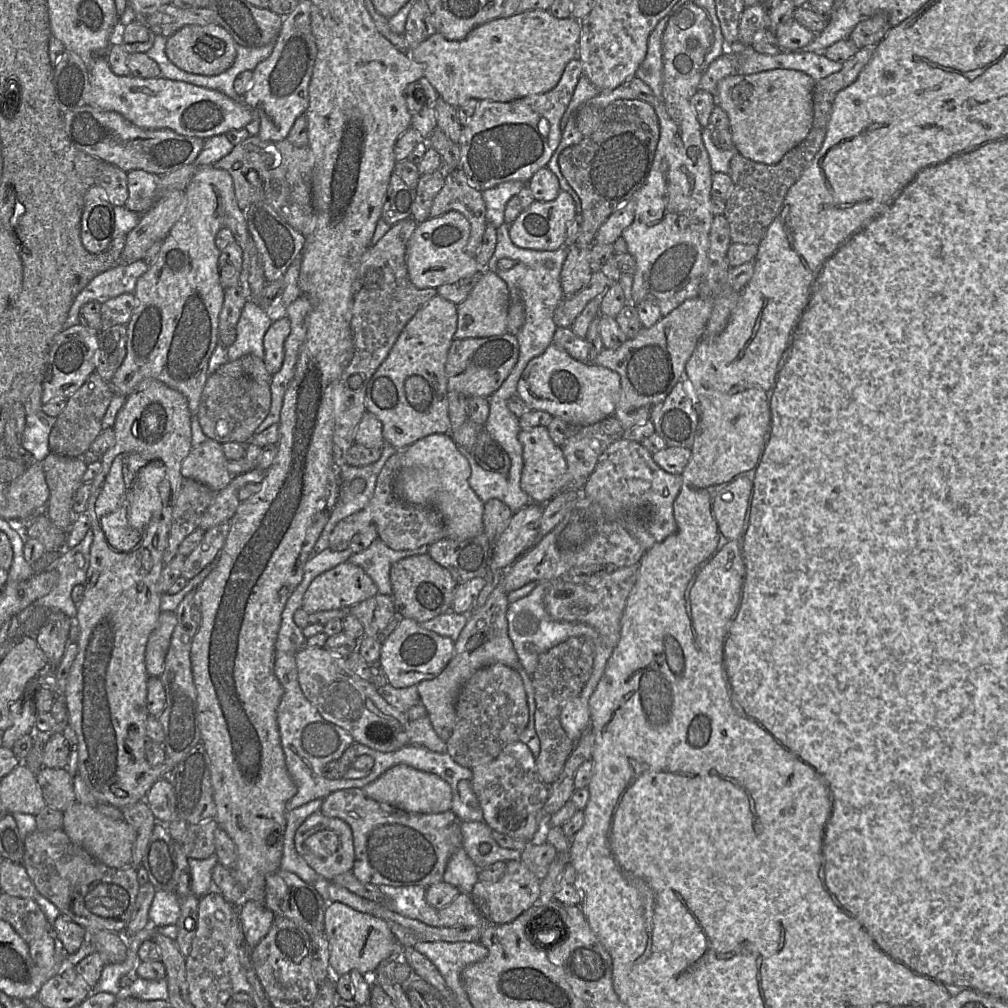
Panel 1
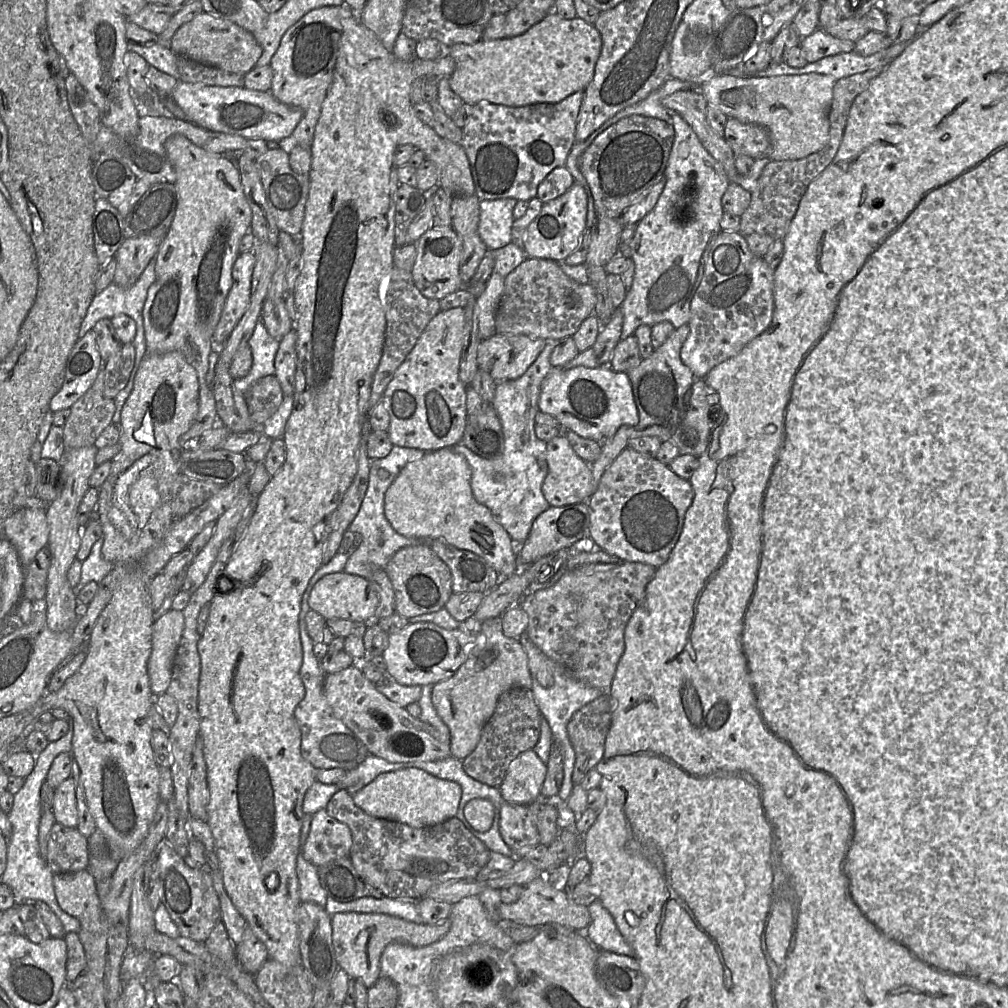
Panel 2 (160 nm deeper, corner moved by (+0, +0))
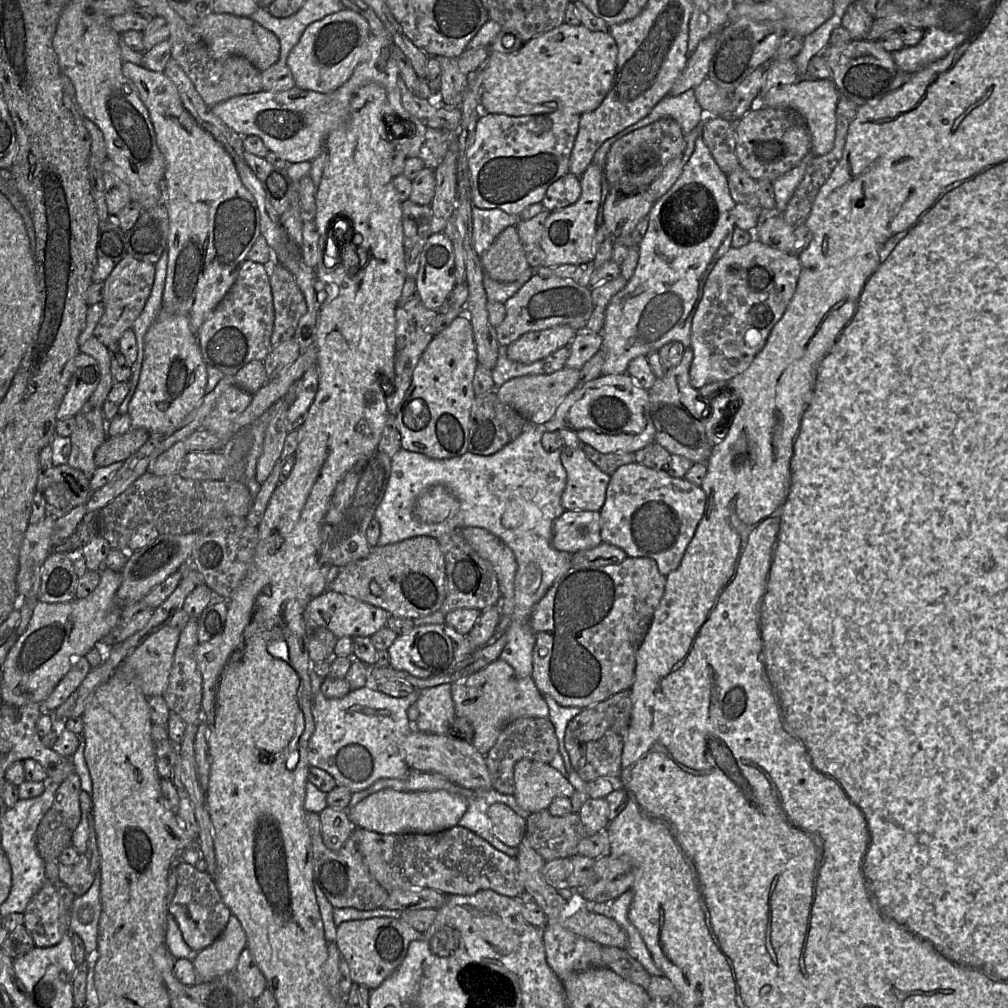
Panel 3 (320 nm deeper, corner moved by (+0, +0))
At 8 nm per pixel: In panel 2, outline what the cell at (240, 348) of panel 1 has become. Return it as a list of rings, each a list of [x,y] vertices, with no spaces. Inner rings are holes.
[[[260,319],[248,340],[248,346],[251,348],[253,363],[247,376],[233,380],[231,386],[243,397],[251,385],[259,378],[274,375],[274,358],[279,346],[267,331],[263,321]]]

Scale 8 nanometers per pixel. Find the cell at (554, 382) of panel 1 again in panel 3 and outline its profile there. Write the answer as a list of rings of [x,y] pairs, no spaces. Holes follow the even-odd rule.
[[[627,373],[600,375],[571,391],[544,425],[544,432],[572,431],[600,453],[634,453],[655,443],[655,426],[649,414],[648,391]]]

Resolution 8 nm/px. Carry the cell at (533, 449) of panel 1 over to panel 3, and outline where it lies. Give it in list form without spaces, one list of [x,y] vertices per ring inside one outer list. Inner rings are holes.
[[[563,446],[560,459],[567,474],[561,496],[565,511],[599,512],[605,502],[610,475],[602,472],[580,448]]]

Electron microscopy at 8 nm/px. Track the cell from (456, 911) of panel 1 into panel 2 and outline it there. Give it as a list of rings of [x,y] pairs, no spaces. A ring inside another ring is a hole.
[[[336,913],[331,916],[332,943],[340,969],[349,977],[361,979],[369,989],[380,977],[380,958],[385,948],[392,943],[406,943],[422,947],[440,940],[450,929],[449,918],[437,924],[416,924],[386,914]]]

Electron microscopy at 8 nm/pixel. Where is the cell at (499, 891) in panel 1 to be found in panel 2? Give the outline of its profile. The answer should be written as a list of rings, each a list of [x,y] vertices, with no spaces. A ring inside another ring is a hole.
[[[543,877],[524,885],[517,901],[510,904],[501,902],[498,906],[498,917],[527,926],[560,924],[577,931],[585,931],[590,924],[588,907],[573,903],[564,891],[555,889]]]

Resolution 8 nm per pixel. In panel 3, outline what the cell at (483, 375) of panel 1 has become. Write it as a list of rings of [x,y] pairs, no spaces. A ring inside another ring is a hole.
[[[567,325],[528,332],[506,346],[506,355],[510,360],[521,364],[544,360],[559,348],[569,346],[577,333]]]

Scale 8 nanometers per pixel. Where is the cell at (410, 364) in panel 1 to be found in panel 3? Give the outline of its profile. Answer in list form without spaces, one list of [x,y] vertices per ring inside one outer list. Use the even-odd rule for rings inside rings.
[[[458,316],[429,342],[412,373],[411,385],[397,408],[395,421],[402,449],[432,459],[459,457],[468,451],[471,409],[476,398],[473,378],[477,367],[471,322],[465,316]]]

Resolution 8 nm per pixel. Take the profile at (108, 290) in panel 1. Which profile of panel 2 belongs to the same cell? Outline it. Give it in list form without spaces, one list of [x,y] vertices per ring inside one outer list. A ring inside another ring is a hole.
[[[154,257],[151,259],[137,282],[129,288],[122,288],[113,282],[100,293],[96,293],[81,324],[79,337],[84,336],[90,330],[93,330],[93,327],[99,320],[103,318],[112,319],[115,315],[118,314],[126,314],[136,323],[136,336],[133,341],[133,345],[135,347],[135,363],[127,385],[117,394],[114,399],[116,410],[112,418],[112,423],[120,422],[123,405],[133,390],[135,378],[141,366],[141,362],[148,354],[143,324],[143,307],[146,301],[148,289],[156,279],[155,265],[156,259]]]

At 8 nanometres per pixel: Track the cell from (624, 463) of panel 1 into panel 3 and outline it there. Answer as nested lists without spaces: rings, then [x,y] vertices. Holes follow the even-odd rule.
[[[636,462],[623,465],[610,475],[605,502],[600,509],[602,543],[622,549],[627,557],[649,558],[656,562],[659,572],[667,577],[681,564],[706,508],[706,496],[699,486],[684,478],[674,478],[665,470],[655,470]]]

